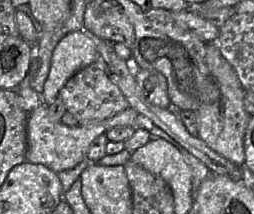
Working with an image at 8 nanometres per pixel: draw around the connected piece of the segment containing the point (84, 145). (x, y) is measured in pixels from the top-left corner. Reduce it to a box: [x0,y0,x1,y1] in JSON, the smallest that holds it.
[26,104,139,173]

